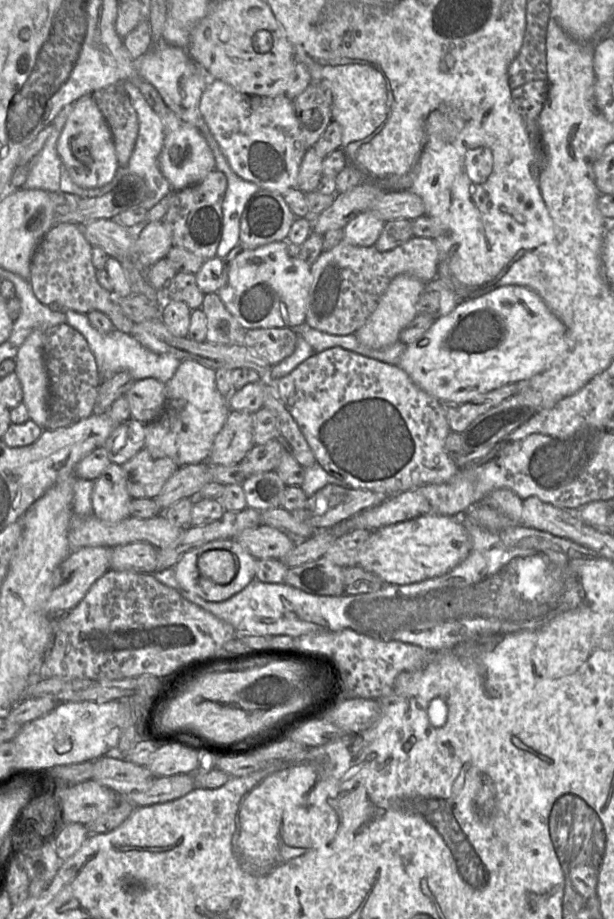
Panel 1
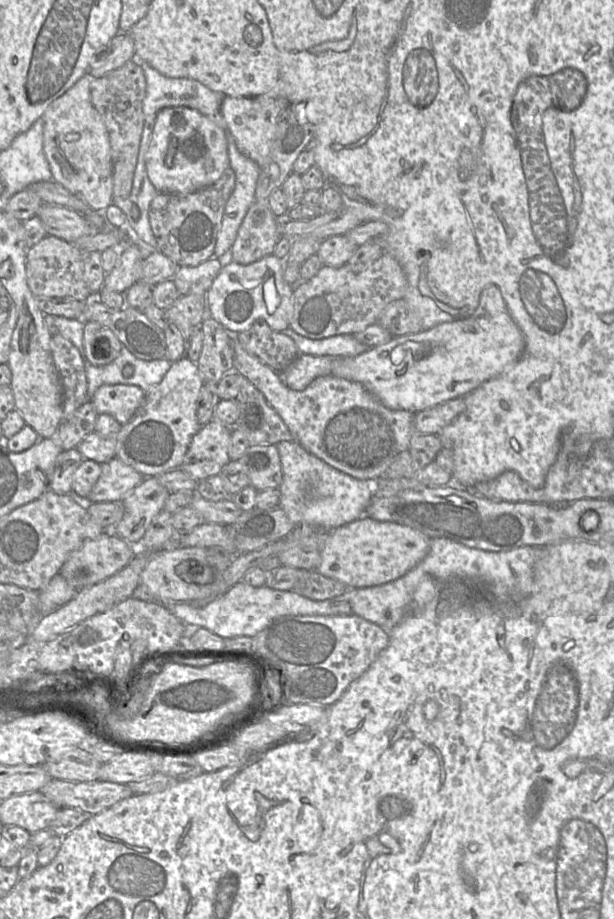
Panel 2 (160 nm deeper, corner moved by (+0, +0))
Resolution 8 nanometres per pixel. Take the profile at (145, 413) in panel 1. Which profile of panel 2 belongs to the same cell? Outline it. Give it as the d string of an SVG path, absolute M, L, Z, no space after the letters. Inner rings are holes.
M118 384L100 386L90 400L99 414L109 414L124 425L134 417L145 397L138 386Z

